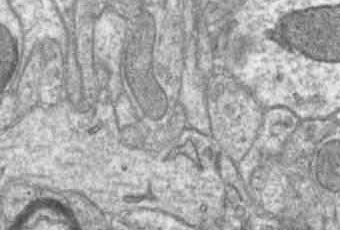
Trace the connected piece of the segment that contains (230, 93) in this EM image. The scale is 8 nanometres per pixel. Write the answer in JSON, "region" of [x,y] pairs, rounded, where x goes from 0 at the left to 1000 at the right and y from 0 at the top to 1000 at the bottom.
{"region":[[[635,317],[612,343],[606,452],[621,530],[624,600],[644,626],[650,652],[691,713],[700,713],[759,591],[779,470],[691,339],[665,317]]]}

